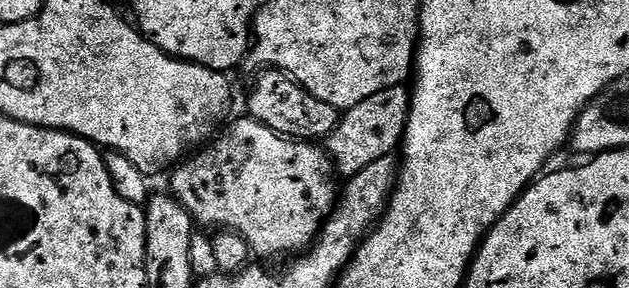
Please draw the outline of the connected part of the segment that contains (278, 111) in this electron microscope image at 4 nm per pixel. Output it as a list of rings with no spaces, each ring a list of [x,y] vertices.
[[[267,69],[255,83],[247,107],[250,118],[265,124],[278,135],[296,141],[323,141],[333,133],[341,118],[340,108],[317,101],[304,87],[281,71]]]

